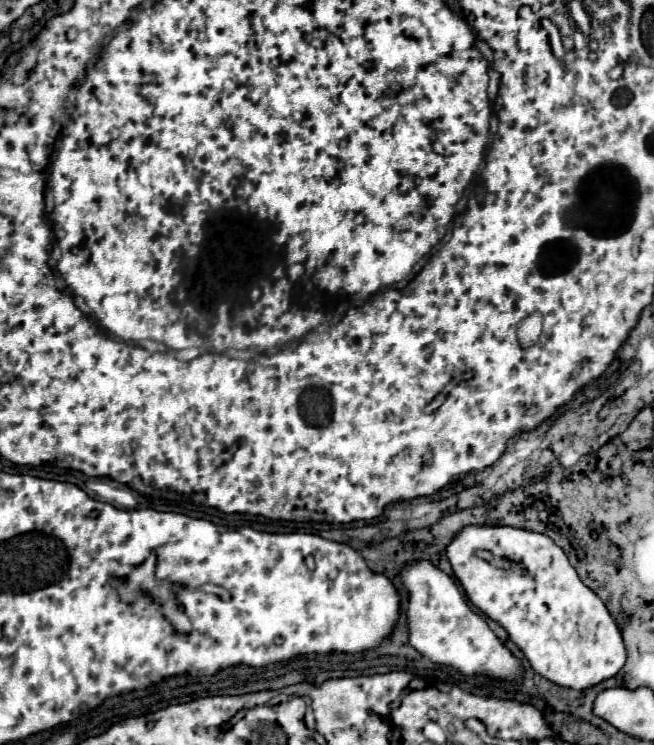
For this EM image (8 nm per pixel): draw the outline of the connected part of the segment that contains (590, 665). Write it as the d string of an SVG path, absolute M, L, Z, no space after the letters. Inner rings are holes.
M466 526L448 544L446 554L456 578L464 586L472 604L510 634L510 640L526 654L528 662L540 676L558 686L584 690L600 684L606 678L612 678L624 666L624 640L614 618L608 614L604 602L588 586L582 584L574 566L568 562L568 556L552 538L512 526ZM482 552L492 552L500 558L514 560L516 564L524 566L528 574L516 574L514 570L496 568L488 560L484 560Z

